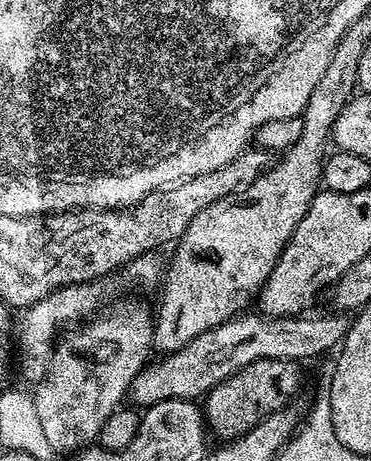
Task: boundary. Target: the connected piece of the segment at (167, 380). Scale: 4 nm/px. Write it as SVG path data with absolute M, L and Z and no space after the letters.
M249 311L233 317L219 327L211 327L211 331L203 331L203 335L195 335L195 339L187 343L187 347L158 356L158 361L150 360L141 368L139 375L135 375L128 396L131 401L133 397L132 404L137 407L148 407L167 399L201 399L213 390L214 385L223 383L240 369L259 359L304 363L308 357L317 357L320 353L332 354L345 340L350 322L337 311L329 311L326 317L309 316L267 317Z

